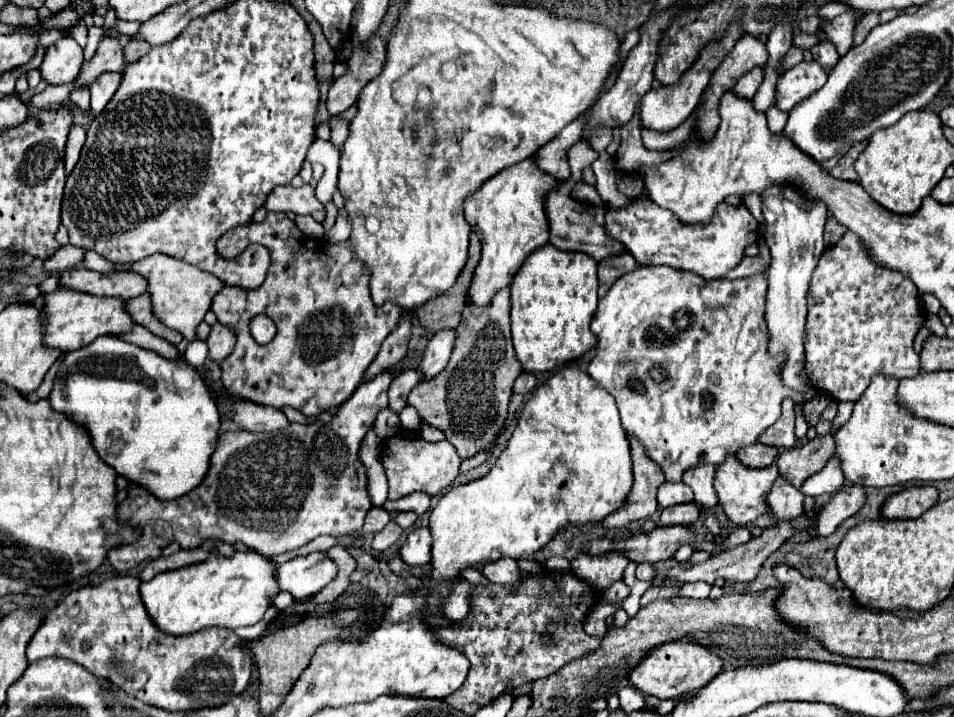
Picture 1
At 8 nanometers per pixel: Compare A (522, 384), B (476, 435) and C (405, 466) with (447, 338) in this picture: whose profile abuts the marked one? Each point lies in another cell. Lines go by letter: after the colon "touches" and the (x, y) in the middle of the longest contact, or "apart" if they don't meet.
A: apart
B: touches (448, 360)
C: apart

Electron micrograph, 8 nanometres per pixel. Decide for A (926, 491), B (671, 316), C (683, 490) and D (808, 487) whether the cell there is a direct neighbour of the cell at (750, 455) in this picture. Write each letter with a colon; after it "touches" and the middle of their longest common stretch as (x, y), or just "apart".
A: apart
B: touches (745, 446)
C: apart
D: apart

